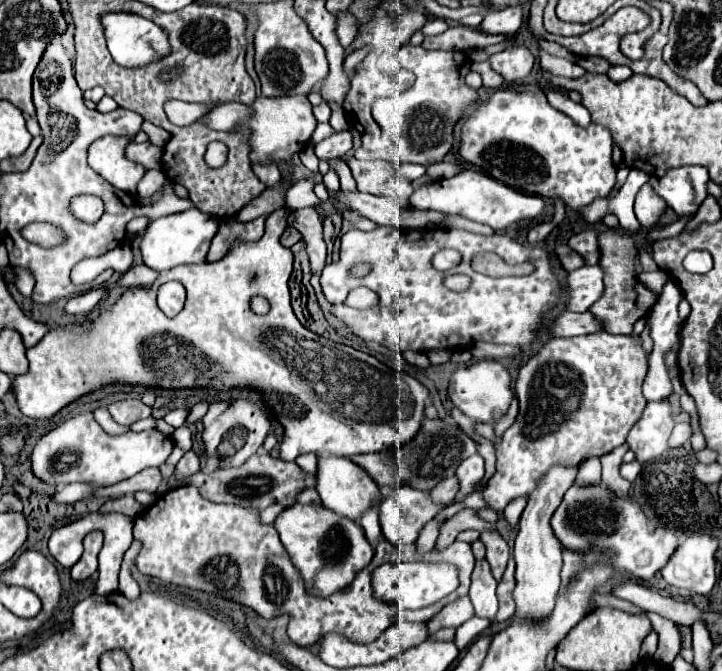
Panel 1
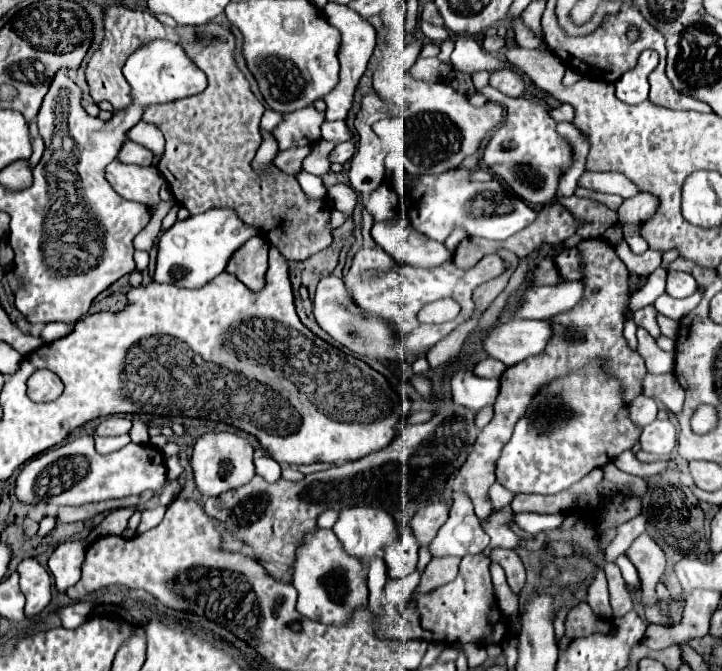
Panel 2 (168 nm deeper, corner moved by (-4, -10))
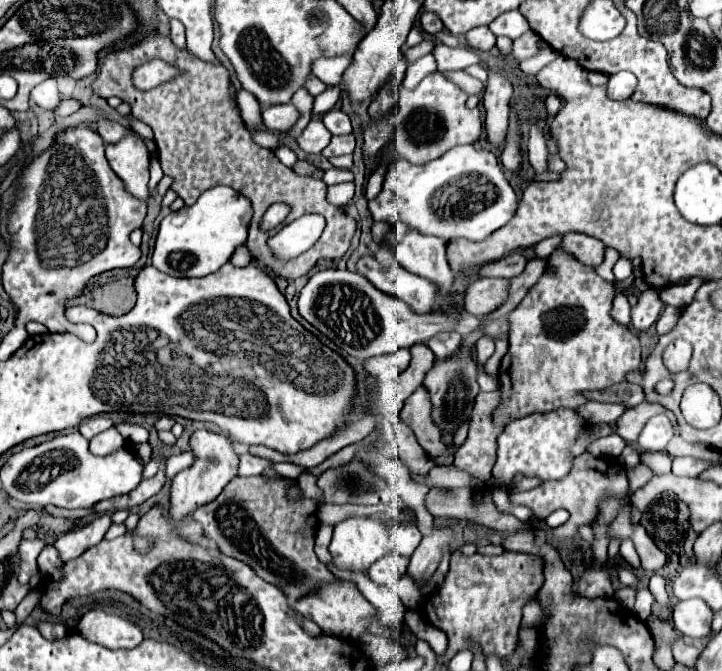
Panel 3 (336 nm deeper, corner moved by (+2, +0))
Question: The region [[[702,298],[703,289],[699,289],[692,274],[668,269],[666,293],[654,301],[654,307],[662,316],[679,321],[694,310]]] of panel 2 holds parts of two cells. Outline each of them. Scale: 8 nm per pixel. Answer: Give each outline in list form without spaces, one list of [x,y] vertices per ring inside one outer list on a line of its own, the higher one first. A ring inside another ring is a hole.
[[[667,270],[666,293],[670,297],[681,299],[692,296],[698,291],[697,280],[688,272]]]
[[[698,289],[692,296],[681,299],[670,297],[668,293],[665,293],[661,294],[660,297],[654,301],[654,307],[662,316],[667,316],[672,320],[679,321],[683,316],[686,316],[686,314],[694,310],[702,298],[703,289]]]

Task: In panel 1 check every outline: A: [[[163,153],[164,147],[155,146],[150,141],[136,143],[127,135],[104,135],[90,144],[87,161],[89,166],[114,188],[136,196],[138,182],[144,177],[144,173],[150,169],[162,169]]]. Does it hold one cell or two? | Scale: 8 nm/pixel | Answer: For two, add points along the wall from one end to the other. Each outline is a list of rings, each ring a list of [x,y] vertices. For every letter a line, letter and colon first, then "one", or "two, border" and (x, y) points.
A: two, border (132, 140), (126, 145), (124, 155), (128, 159), (139, 163), (146, 170)

